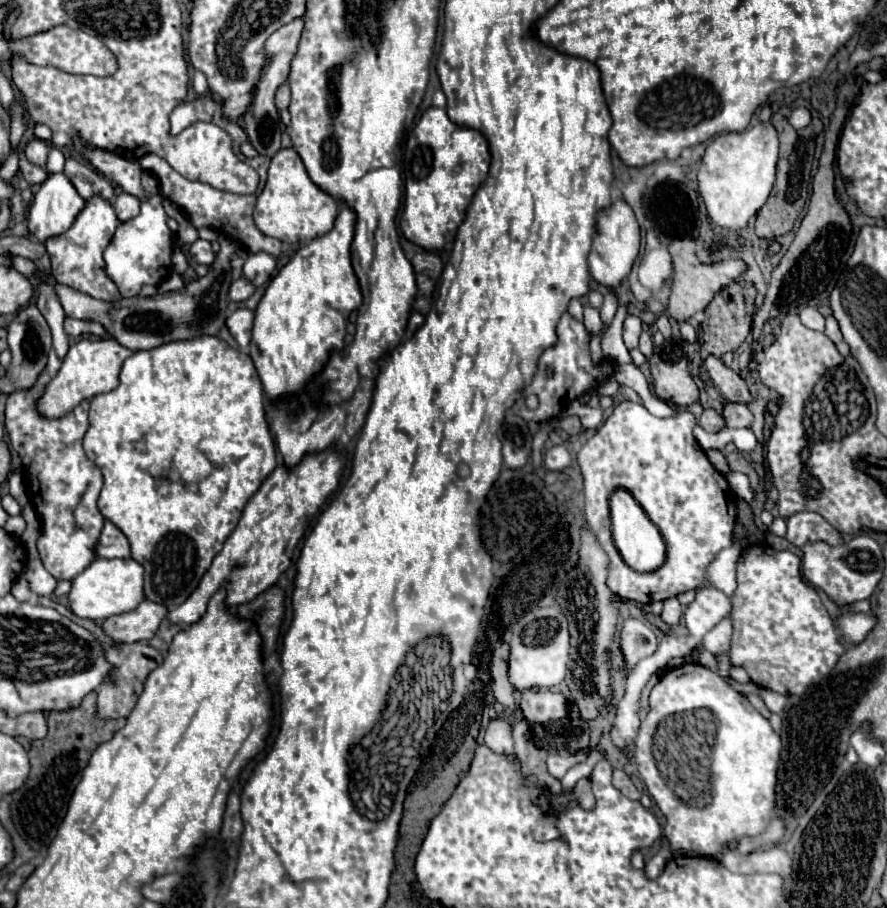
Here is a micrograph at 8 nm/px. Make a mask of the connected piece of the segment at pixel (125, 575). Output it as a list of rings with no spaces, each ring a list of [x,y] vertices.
[[[95,558],[89,568],[85,568],[75,580],[69,592],[69,608],[81,616],[95,622],[103,622],[109,616],[131,612],[145,598],[143,594],[143,566],[133,558]]]

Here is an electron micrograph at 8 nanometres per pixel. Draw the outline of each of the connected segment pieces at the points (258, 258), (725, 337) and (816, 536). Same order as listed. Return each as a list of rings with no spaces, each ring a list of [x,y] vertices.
[[[257,252],[257,254],[251,254],[251,256],[245,260],[243,276],[245,276],[249,282],[253,282],[255,286],[263,286],[263,284],[271,278],[275,266],[277,266],[277,260],[275,260],[271,254],[267,254],[267,252]]]
[[[755,290],[749,300],[713,300],[705,308],[703,350],[721,358],[725,352],[735,352],[751,332],[755,312]]]
[[[799,512],[787,520],[787,536],[789,542],[797,546],[805,546],[807,542],[827,542],[829,546],[843,544],[841,534],[817,512]]]

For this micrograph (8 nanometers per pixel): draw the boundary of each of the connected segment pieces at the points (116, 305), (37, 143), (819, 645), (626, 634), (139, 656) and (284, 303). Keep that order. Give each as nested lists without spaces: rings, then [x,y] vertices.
[[[219,238],[221,252],[215,258],[207,276],[193,280],[183,290],[155,294],[151,298],[121,298],[117,302],[103,302],[95,300],[75,288],[55,282],[55,294],[65,310],[67,316],[85,320],[85,322],[99,322],[111,338],[131,350],[151,350],[153,346],[161,346],[173,340],[189,340],[201,334],[217,336],[219,330],[225,326],[225,312],[227,312],[227,290],[231,286],[231,254],[235,244],[229,238]]]
[[[35,138],[35,140],[31,140],[31,142],[25,146],[25,156],[29,158],[29,162],[33,162],[33,164],[45,168],[49,150],[51,150],[51,146],[49,146],[45,140]]]
[[[749,546],[739,562],[737,562],[737,590],[735,594],[731,596],[731,602],[733,602],[733,610],[731,610],[731,618],[733,618],[733,644],[731,644],[731,664],[733,666],[741,666],[749,676],[751,680],[761,686],[761,688],[769,688],[773,692],[779,692],[779,694],[785,694],[785,696],[791,696],[791,694],[803,694],[813,682],[819,682],[823,676],[829,674],[829,670],[833,670],[833,666],[837,664],[839,656],[845,652],[845,648],[841,646],[841,642],[837,642],[837,630],[833,630],[833,622],[821,602],[821,598],[817,596],[815,588],[809,586],[805,580],[803,580],[803,574],[801,574],[801,558],[795,556],[793,552],[789,550],[773,550],[771,546]]]
[[[635,618],[625,620],[621,632],[621,650],[627,660],[627,672],[631,672],[639,660],[651,656],[657,650],[657,644],[655,632],[645,622]]]
[[[145,642],[111,646],[111,648],[107,648],[105,656],[115,666],[115,672],[113,672],[111,680],[105,682],[103,686],[99,686],[99,690],[97,690],[97,694],[99,694],[99,700],[97,700],[99,716],[101,718],[121,718],[121,716],[129,716],[131,710],[133,710],[133,706],[137,704],[141,692],[143,692],[143,684],[145,684],[149,672],[153,672],[163,662],[163,656],[161,656],[161,652],[157,652],[155,648],[147,646]]]
[[[341,204],[335,228],[325,236],[315,238],[313,242],[297,250],[291,262],[283,266],[279,274],[271,280],[255,310],[251,358],[259,374],[259,380],[263,384],[263,392],[271,402],[283,396],[293,396],[303,392],[303,388],[323,370],[323,366],[329,360],[329,354],[343,350],[343,338],[347,334],[345,332],[347,318],[363,302],[355,272],[351,268],[351,256],[349,256],[353,228],[355,228],[355,214],[345,204]]]

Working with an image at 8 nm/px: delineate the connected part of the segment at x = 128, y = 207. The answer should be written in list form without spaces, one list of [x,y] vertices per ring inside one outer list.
[[[123,192],[123,194],[117,196],[113,208],[115,208],[115,212],[117,212],[117,218],[119,218],[121,222],[125,222],[125,220],[135,218],[135,216],[139,214],[139,200],[137,200],[135,196]]]

